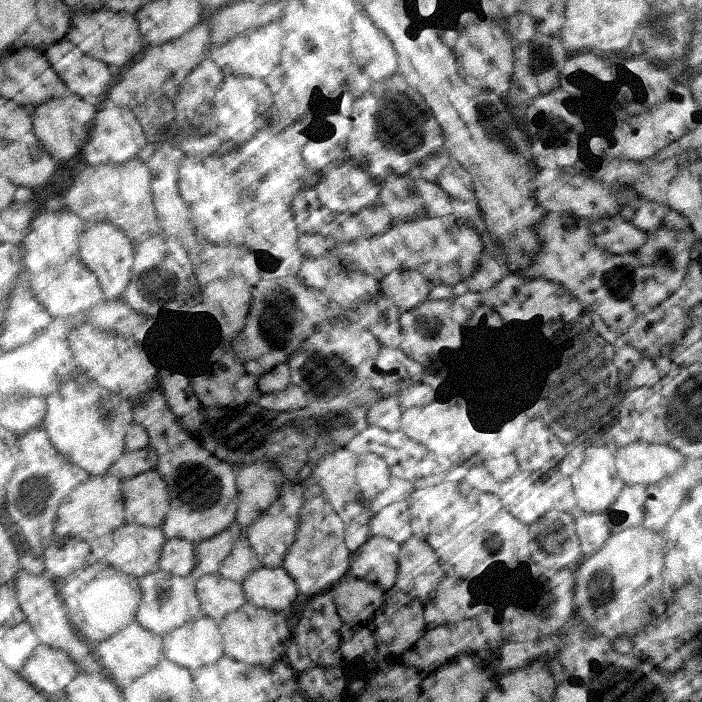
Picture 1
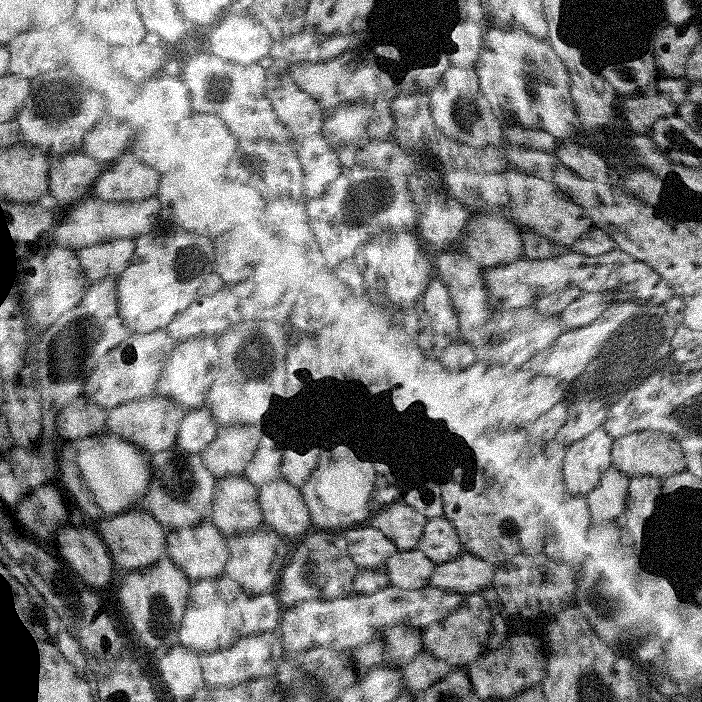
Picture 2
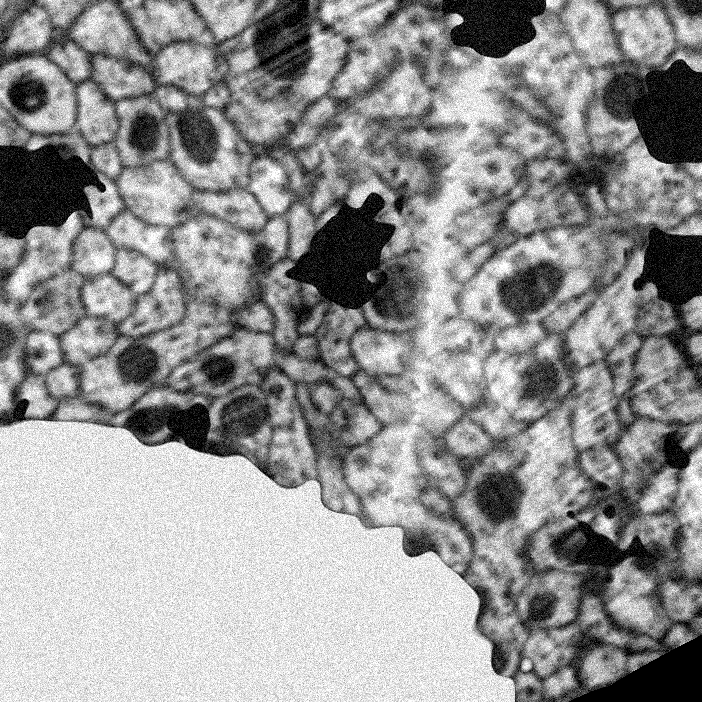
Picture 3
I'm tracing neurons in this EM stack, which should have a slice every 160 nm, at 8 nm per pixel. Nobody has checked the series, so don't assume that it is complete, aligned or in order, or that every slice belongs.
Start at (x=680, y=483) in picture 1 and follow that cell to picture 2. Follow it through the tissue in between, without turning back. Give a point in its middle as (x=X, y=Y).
(x=644, y=495)

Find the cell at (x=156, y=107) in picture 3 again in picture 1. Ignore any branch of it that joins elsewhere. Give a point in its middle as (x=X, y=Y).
(x=147, y=500)

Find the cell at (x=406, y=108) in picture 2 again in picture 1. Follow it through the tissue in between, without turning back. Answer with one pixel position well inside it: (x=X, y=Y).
(x=310, y=216)

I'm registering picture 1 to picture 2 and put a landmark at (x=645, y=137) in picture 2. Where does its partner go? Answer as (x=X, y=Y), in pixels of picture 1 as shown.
(x=515, y=134)

